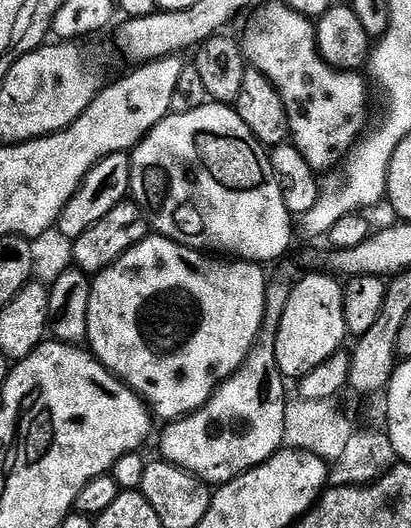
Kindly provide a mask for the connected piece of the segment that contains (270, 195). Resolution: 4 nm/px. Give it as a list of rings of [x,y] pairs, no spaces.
[[[206,101],[203,107],[194,107],[179,115],[171,113],[138,142],[138,146],[129,152],[129,157],[129,194],[148,216],[148,222],[157,234],[179,243],[181,247],[221,253],[259,265],[273,264],[289,252],[286,250],[294,239],[294,231],[296,235],[296,227],[290,224],[292,216],[284,205],[267,148],[254,136],[252,129],[244,125],[233,106]]]

